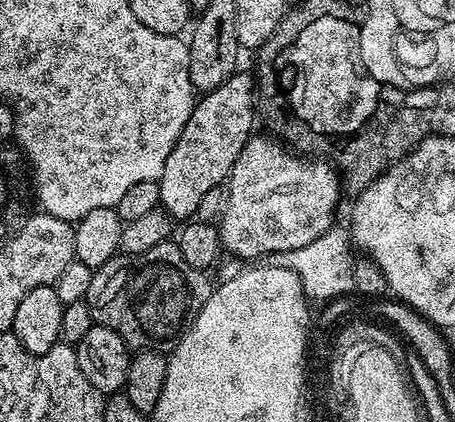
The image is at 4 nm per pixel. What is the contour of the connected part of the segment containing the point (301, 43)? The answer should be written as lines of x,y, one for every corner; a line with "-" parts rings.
350,19
321,20
311,28
307,28
297,40
297,44
284,48
280,53
283,58
283,72
279,80
285,86
289,83
287,97
294,105
293,110
319,130
338,130
342,136
350,135
356,132
374,112
373,100
377,78
368,74
364,68
359,42
360,32

